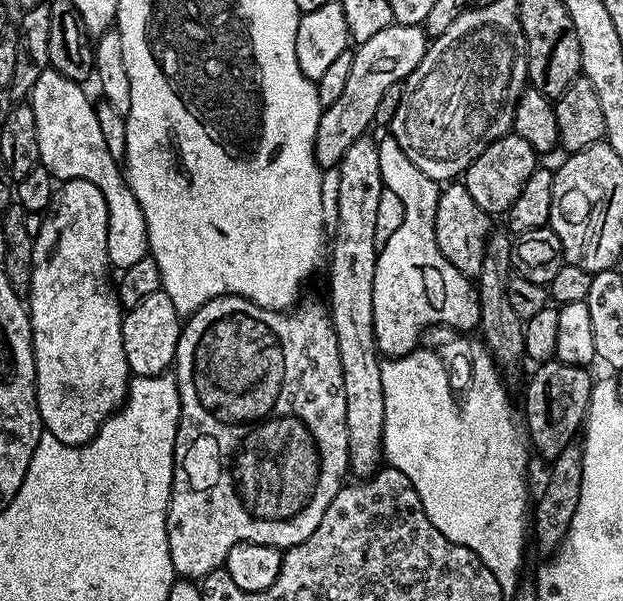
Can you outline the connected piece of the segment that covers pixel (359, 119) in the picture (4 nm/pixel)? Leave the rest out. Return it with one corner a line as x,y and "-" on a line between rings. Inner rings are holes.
394,22
380,33
374,33
369,40
356,44
342,91
334,97
333,104
330,107
328,104
321,112
319,134
315,141
315,153
319,161
325,159
325,151
331,150
333,143
337,149
346,151
351,149
351,145
355,145
355,141
363,138
363,133
368,132
365,130
374,126
375,109
378,108
383,93
392,86
404,84
409,74
419,65
419,61
423,61
430,42
424,26
-
333,122
341,126
338,131

